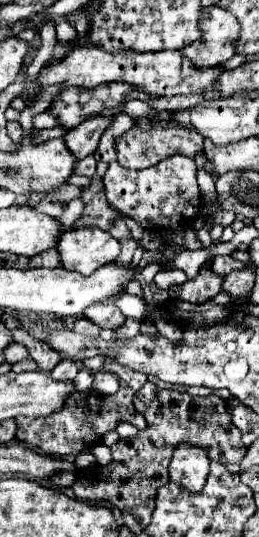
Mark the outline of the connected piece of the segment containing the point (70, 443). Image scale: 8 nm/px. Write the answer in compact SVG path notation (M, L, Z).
M120 386L116 394L110 396L98 396L98 392L76 392L72 398L64 404L64 410L50 414L48 418L16 418L18 434L16 438L28 446L42 448L44 454L52 456L66 456L66 454L80 454L90 448L94 448L102 436L110 430L116 430L120 422L130 422L138 428L144 428L146 422L136 412L132 404L134 392L128 386Z

